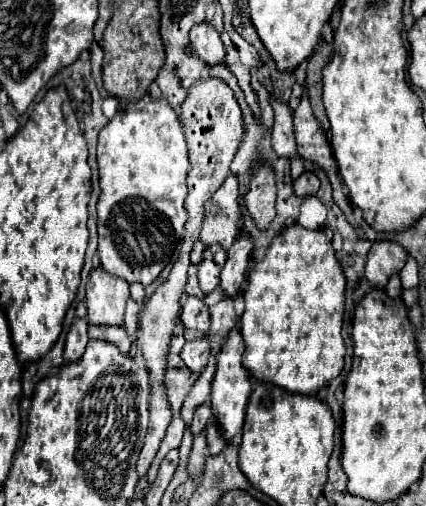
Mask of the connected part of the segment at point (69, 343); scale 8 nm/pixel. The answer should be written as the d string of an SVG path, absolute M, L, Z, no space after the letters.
M75 319L69 333L67 333L67 339L65 339L65 361L77 361L81 359L83 351L85 351L85 345L89 341L89 335L87 335L87 329L89 329L89 323L87 319Z

